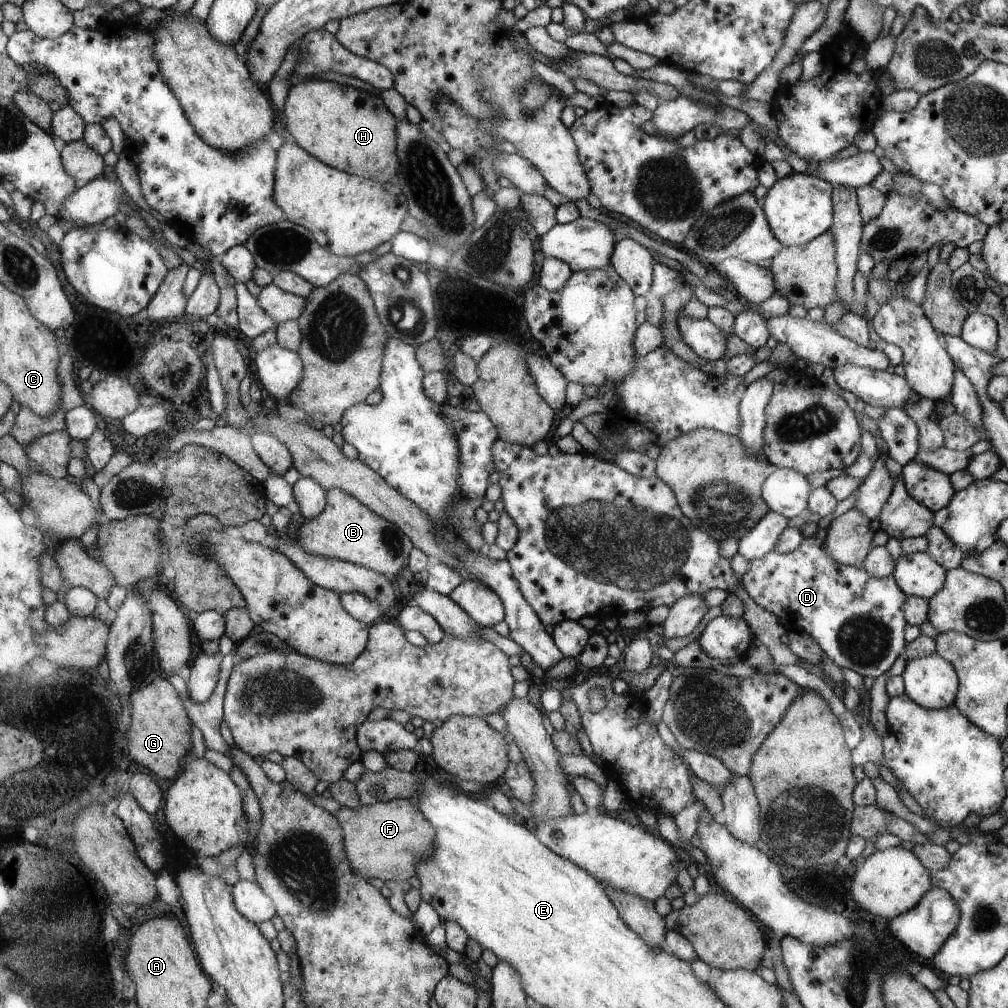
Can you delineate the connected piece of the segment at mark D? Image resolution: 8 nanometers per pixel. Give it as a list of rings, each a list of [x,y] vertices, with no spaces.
[[[814,536],[806,537],[794,552],[780,554],[772,551],[762,558],[750,560],[748,571],[740,578],[740,582],[758,606],[775,614],[787,630],[803,630],[811,636],[822,652],[840,669],[848,668],[858,672],[862,677],[878,678],[890,670],[898,656],[907,648],[904,639],[907,622],[903,606],[908,596],[900,590],[895,578],[892,578],[892,575],[874,578],[864,570],[863,564],[838,564]]]

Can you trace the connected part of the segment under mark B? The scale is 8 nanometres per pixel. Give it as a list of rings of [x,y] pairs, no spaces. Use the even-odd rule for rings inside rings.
[[[338,488],[325,491],[326,508],[320,516],[311,518],[300,526],[297,538],[304,550],[316,556],[326,556],[336,560],[369,568],[384,576],[398,574],[408,566],[412,542],[395,523],[376,514],[370,507],[364,506],[359,499]]]

